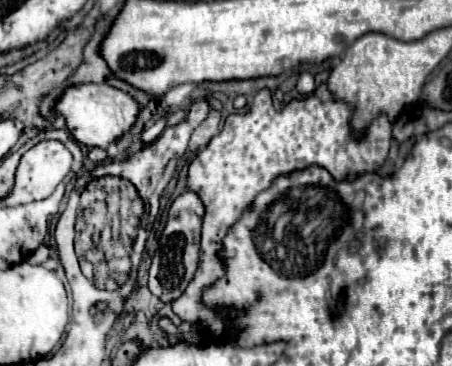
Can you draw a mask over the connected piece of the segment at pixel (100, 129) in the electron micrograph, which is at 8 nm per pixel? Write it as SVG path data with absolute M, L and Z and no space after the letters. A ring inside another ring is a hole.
M82 84L68 88L56 104L56 112L66 118L68 130L76 142L90 148L106 148L108 144L122 138L138 120L142 106L124 90L118 90L110 84Z

